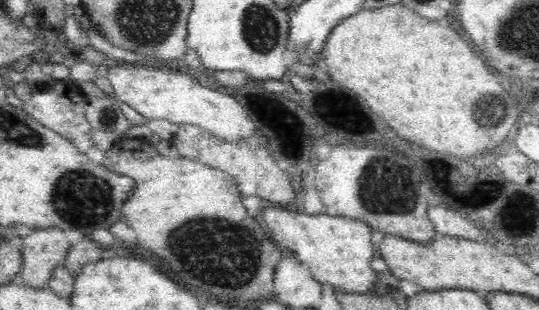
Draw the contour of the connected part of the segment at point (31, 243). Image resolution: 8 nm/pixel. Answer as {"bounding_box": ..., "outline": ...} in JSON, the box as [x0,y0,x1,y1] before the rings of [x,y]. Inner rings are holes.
{"bounding_box":[19,227,72,289],"outline":[[[56,227],[35,228],[33,233],[21,238],[23,265],[19,281],[37,289],[48,287],[54,270],[69,252],[72,238]]]}

